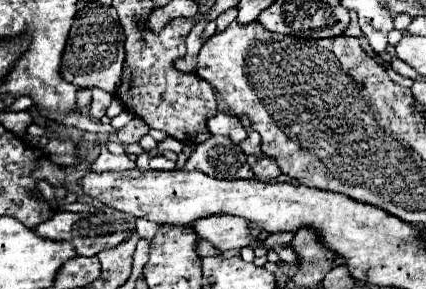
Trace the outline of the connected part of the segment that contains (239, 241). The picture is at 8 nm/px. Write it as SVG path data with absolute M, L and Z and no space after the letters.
M213 215L195 221L193 227L201 239L211 241L217 249L243 249L251 245L263 245L263 241L251 233L249 223L241 217Z

